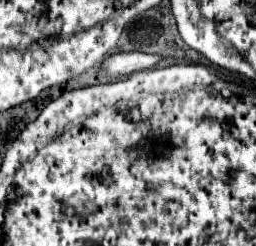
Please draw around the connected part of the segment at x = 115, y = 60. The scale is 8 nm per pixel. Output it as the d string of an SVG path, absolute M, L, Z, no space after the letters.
M139 51L115 53L103 61L101 71L109 79L121 79L121 77L129 77L135 71L153 69L159 61L163 61L163 57L147 55L147 53L139 53Z

